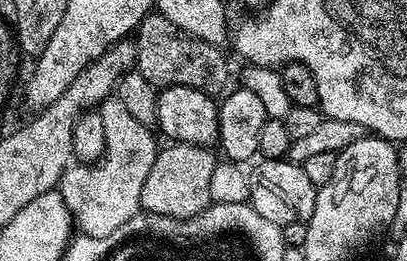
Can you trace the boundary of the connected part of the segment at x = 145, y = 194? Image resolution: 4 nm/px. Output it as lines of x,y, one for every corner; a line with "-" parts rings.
171,141
166,145
168,147
160,146
156,150
153,169
149,169
149,177
145,177
145,186
141,189
141,208
144,211
188,219
212,203
209,177
213,177
217,155
210,146
198,143

